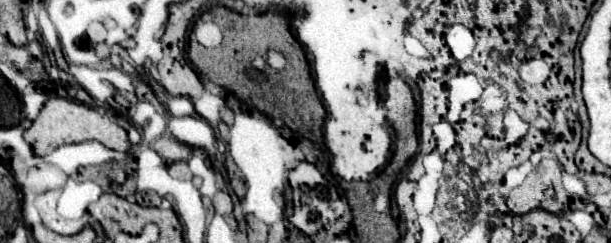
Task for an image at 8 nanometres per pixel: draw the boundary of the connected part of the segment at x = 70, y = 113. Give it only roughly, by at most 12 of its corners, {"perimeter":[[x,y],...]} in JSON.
{"perimeter":[[51,97],[25,141],[37,157],[95,139],[129,151],[125,129],[91,107]]}

